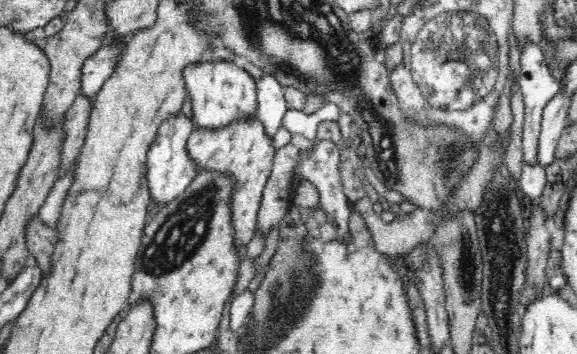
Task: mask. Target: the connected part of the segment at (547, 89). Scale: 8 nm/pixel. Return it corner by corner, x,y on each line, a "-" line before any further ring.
525,44
523,54
520,55
521,72
518,80
524,100
524,124
523,124
523,160
529,165
539,165
536,154
540,137
543,108
559,92
560,80
554,78
544,59
543,48
538,44

